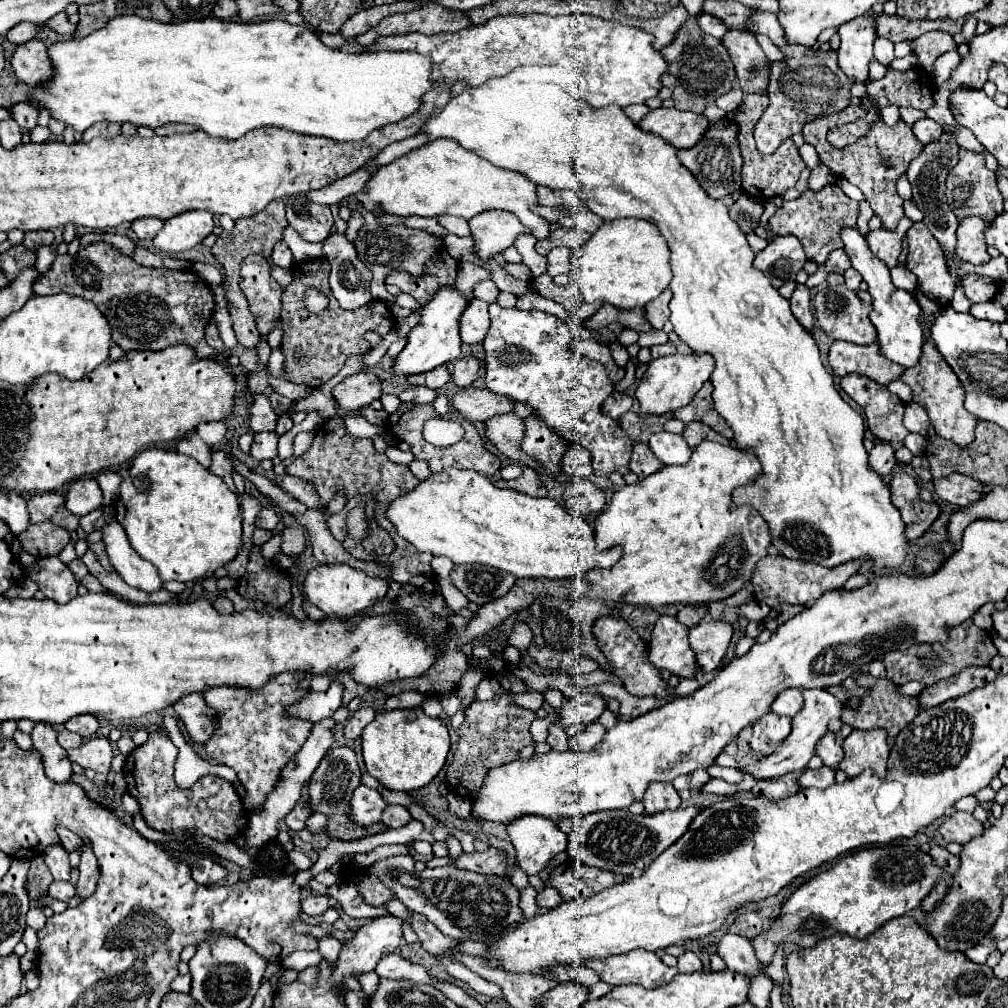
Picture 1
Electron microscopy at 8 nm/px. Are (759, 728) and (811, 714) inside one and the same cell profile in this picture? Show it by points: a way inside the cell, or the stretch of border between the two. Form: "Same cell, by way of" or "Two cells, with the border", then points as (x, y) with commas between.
Two cells, with the border (760, 758), (769, 757), (770, 755), (772, 755), (772, 753), (775, 753), (776, 749), (788, 738), (788, 735), (790, 735), (791, 733), (792, 720)

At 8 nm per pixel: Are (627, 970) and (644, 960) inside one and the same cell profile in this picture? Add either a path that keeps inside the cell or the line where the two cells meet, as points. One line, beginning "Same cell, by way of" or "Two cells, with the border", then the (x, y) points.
Same cell, by way of (635, 965)

